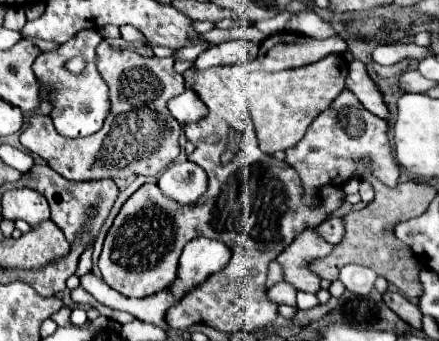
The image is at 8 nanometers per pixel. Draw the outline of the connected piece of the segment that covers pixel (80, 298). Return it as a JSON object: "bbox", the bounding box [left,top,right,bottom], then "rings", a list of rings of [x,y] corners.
{"bbox":[72,287,106,313],"rings":[[[84,287],[74,289],[74,291],[72,291],[72,299],[74,299],[74,303],[78,303],[78,305],[92,305],[92,307],[98,309],[100,313],[102,313],[102,309],[106,309],[106,307],[100,305],[100,303],[90,295],[90,293],[86,293]]]}

